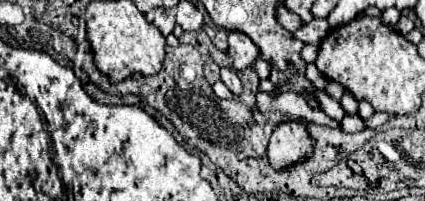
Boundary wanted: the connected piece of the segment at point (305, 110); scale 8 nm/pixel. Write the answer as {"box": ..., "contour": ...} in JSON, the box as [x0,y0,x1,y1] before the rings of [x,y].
{"box":[257,91,339,127],"contour":[[[285,91],[285,93],[279,93],[275,97],[271,97],[271,93],[259,93],[257,95],[257,107],[267,117],[271,113],[275,113],[275,117],[289,115],[291,119],[305,119],[305,121],[313,121],[313,123],[319,123],[319,125],[339,127],[337,121],[329,119],[319,107],[313,107],[303,95],[293,93],[293,91]]]}

